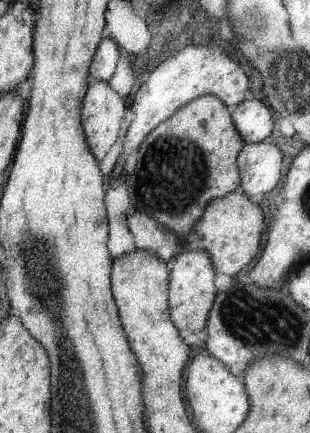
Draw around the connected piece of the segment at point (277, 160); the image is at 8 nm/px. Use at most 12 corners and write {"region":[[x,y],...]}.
{"region":[[246,143],[238,156],[241,191],[268,194],[282,178],[274,143]]}

